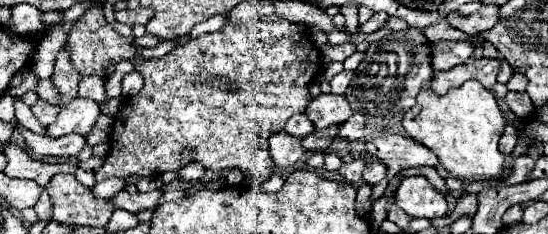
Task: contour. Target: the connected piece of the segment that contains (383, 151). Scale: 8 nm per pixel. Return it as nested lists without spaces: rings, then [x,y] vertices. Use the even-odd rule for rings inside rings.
[[[401,135],[377,137],[371,143],[367,143],[367,151],[375,155],[379,161],[383,161],[383,165],[387,167],[387,177],[372,187],[372,202],[384,194],[389,181],[401,169],[419,167],[419,165],[429,165],[429,167],[439,165],[439,157],[435,157],[431,149],[423,149],[423,145],[415,145],[415,141]]]

